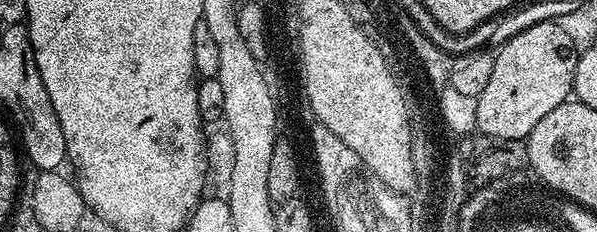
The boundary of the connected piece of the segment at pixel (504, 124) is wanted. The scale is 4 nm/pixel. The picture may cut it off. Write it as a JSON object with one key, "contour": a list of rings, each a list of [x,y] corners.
{"contour":[[[548,21],[548,23],[536,23],[533,27],[510,36],[501,45],[500,51],[495,52],[495,57],[494,73],[490,73],[486,89],[482,89],[482,93],[475,98],[477,105],[475,130],[481,135],[490,137],[527,140],[534,125],[538,125],[538,121],[542,121],[542,117],[546,117],[550,109],[558,109],[558,105],[569,102],[573,94],[572,78],[576,72],[577,56],[574,54],[574,46],[565,30],[560,29],[556,22]]]}

